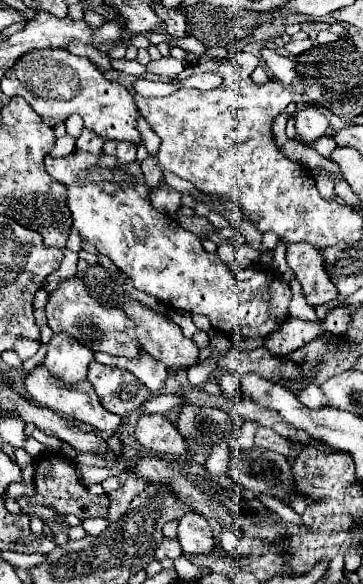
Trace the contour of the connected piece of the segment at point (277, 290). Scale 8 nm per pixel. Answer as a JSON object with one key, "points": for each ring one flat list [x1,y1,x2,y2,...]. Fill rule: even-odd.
{"points":[[73,152,63,158,51,158,51,156,45,158,47,172,55,180,65,182,65,186,69,186,67,206,73,216,73,226,79,230,81,238,91,242,97,248,97,252,109,256,113,260,113,264,133,280,135,290,141,290,157,300,163,300,165,304,173,306,177,310,185,310,191,314,205,314,211,320,211,326,215,330,219,330,221,334,243,334,247,338,265,338,271,332,275,332,289,318,289,314,287,314,287,308,291,302,289,284,283,282,279,278,279,274,275,274,275,272,271,274,271,272,265,272,255,266,249,266,239,272,231,270,217,256,217,252,213,252,213,254,207,252,195,234,181,228,169,216,157,212,149,202,149,188,143,182,143,172,139,168,139,162,133,162,127,168,123,168,127,172,127,176,133,176,135,182,133,182,133,188,121,188,121,190,117,190,117,186,113,186,113,184,87,184,83,188,83,184,79,184,79,172,85,172,93,166,113,170,113,168,119,168,121,164,113,156,107,156,107,154,93,156,87,152]]}

